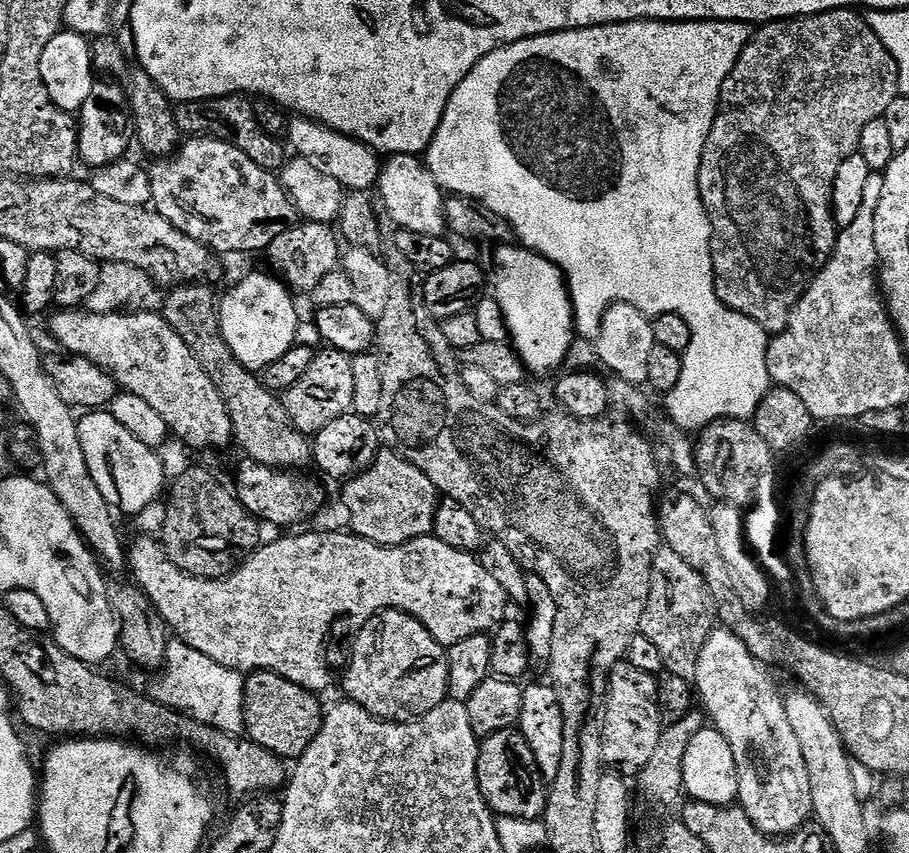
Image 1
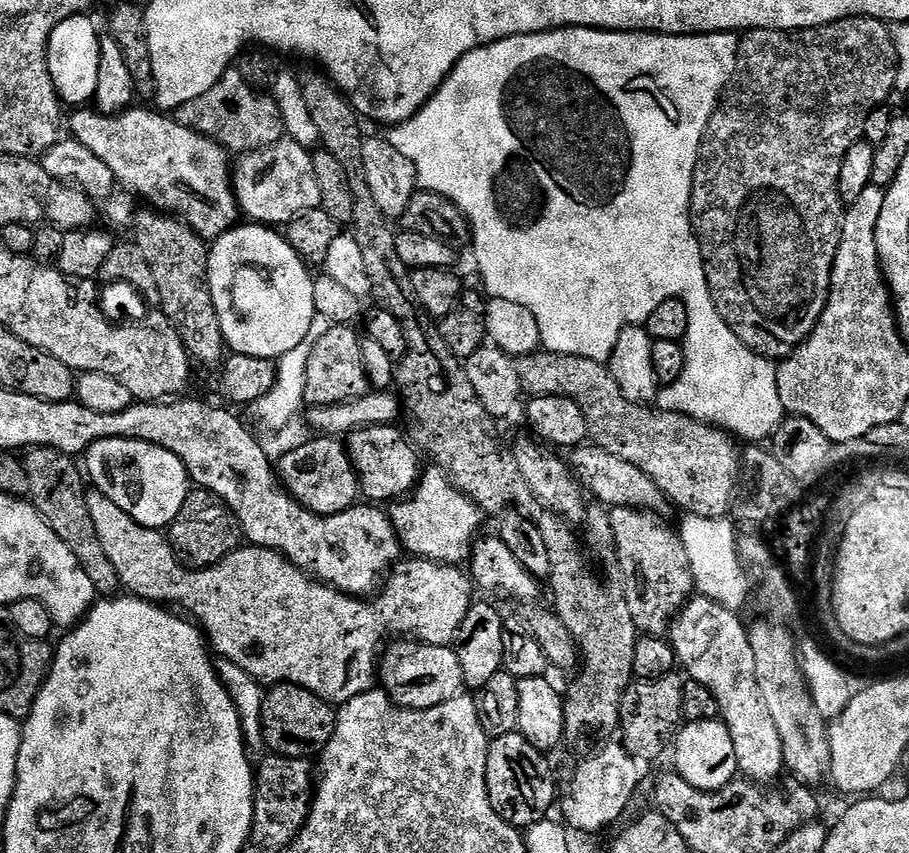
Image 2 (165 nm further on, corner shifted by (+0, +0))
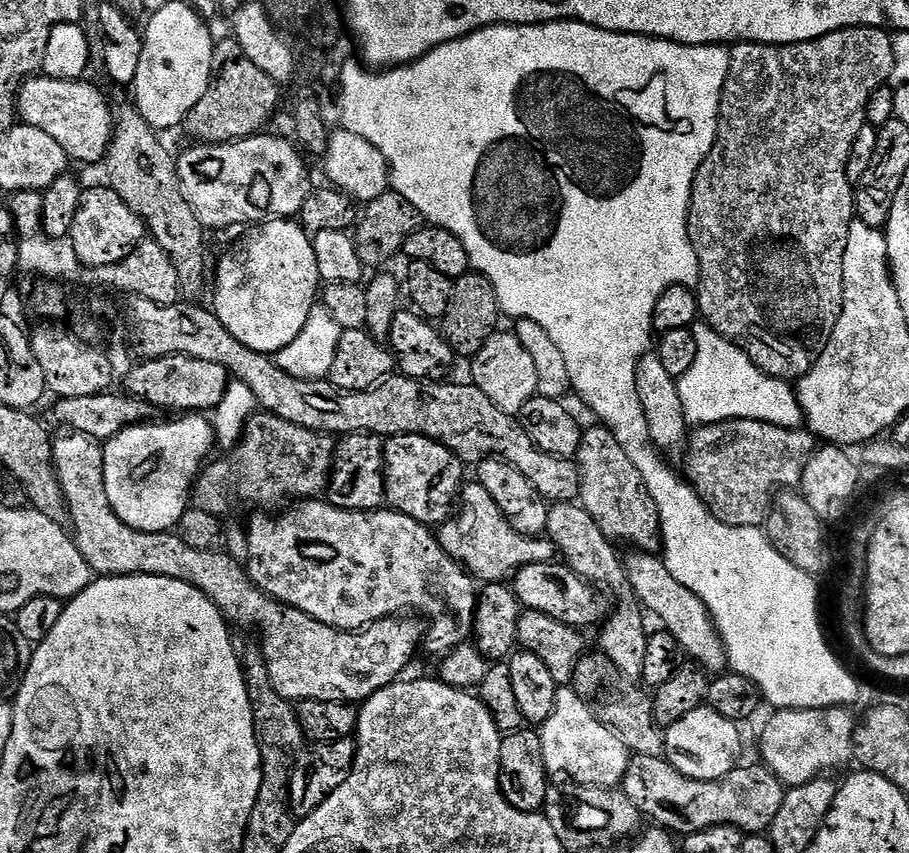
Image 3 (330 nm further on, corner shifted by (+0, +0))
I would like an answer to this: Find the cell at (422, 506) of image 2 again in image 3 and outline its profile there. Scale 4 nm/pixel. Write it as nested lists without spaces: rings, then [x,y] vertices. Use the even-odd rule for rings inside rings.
[[[478,482],[463,485],[458,511],[439,525],[438,539],[442,550],[446,550],[450,558],[454,558],[480,582],[507,581],[516,569],[552,560],[557,555],[555,545],[548,538],[518,534],[518,530],[510,526],[502,510],[498,510],[498,502],[494,502],[494,498],[490,498],[490,494],[486,494],[486,490]]]

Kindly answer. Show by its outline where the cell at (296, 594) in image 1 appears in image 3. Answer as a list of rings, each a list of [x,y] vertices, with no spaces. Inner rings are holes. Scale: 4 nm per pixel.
[[[68,432],[63,435],[56,436],[51,441],[52,464],[61,484],[62,494],[68,503],[71,535],[93,573],[101,577],[169,576],[202,590],[202,594],[209,596],[220,607],[221,614],[233,625],[241,624],[244,628],[257,628],[260,631],[260,648],[264,651],[268,680],[272,683],[273,690],[280,695],[279,699],[284,702],[317,700],[359,705],[369,700],[378,690],[397,683],[405,675],[404,667],[411,662],[416,648],[418,652],[422,644],[422,631],[420,632],[418,621],[404,620],[408,618],[403,615],[390,616],[387,620],[369,624],[358,632],[339,632],[337,628],[331,628],[310,618],[310,614],[302,614],[302,610],[279,604],[274,597],[267,596],[248,576],[247,571],[241,565],[239,568],[226,553],[220,552],[221,550],[190,548],[180,535],[171,531],[143,532],[126,526],[126,522],[122,522],[122,518],[114,514],[110,498],[106,498],[104,450],[101,441],[84,436],[80,432]]]

